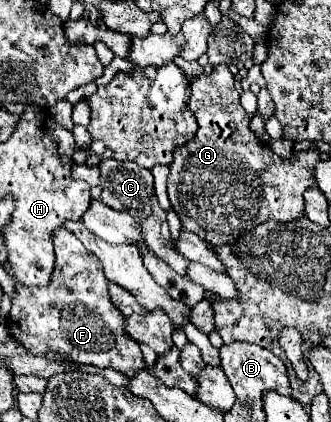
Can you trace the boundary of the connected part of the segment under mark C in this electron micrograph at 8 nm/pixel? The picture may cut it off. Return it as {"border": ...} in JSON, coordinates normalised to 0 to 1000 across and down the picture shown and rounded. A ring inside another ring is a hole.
{"border":[[[341,374],[311,379],[305,389],[305,441],[311,441],[311,460],[305,474],[360,502],[390,502],[414,526],[426,526],[426,545],[432,545],[432,564],[450,578],[450,588],[486,611],[498,616],[535,649],[559,654],[559,640],[571,630],[571,616],[559,616],[547,602],[535,602],[517,583],[517,559],[511,559],[511,540],[505,540],[505,502],[480,488],[474,464],[468,464],[468,445],[462,445],[462,412],[456,403],[438,403],[402,384],[353,384]]]}

